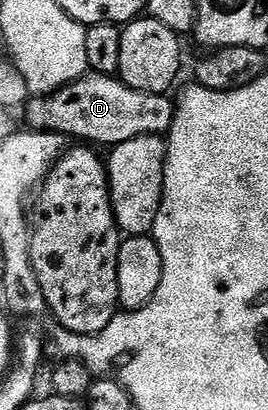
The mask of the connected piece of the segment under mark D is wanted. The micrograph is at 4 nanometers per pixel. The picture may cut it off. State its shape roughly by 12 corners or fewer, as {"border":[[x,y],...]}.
{"border":[[86,73],[30,98],[34,132],[112,149],[164,136],[168,94]]}

